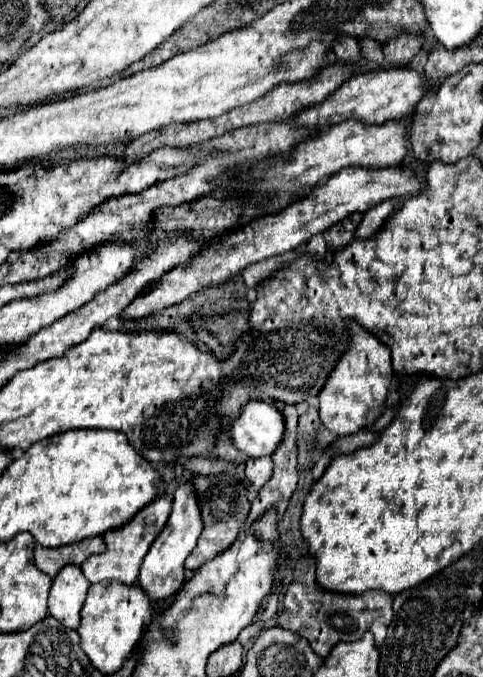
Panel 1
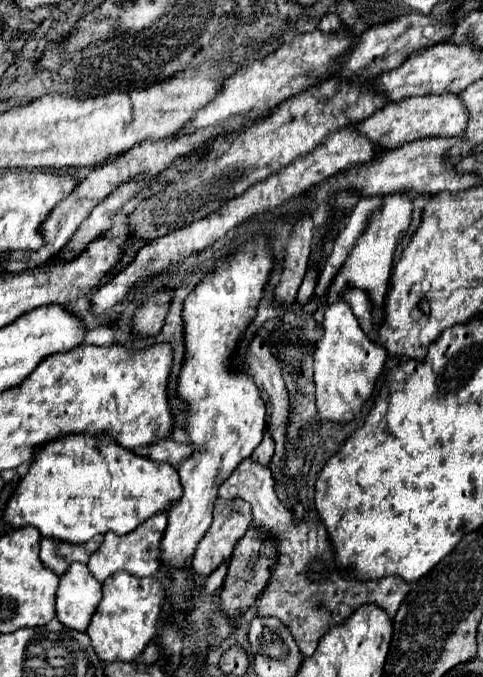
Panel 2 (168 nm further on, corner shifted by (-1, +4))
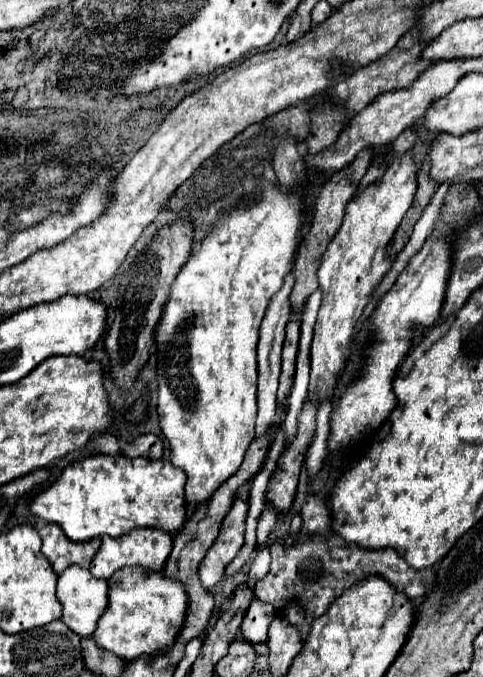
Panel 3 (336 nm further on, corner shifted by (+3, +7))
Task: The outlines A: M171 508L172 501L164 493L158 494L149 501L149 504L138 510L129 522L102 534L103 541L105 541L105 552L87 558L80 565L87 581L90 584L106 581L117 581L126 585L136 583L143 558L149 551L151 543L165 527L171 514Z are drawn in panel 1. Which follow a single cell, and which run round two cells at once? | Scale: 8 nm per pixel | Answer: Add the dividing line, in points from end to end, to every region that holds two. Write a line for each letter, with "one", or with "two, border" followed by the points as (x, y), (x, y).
A: one

